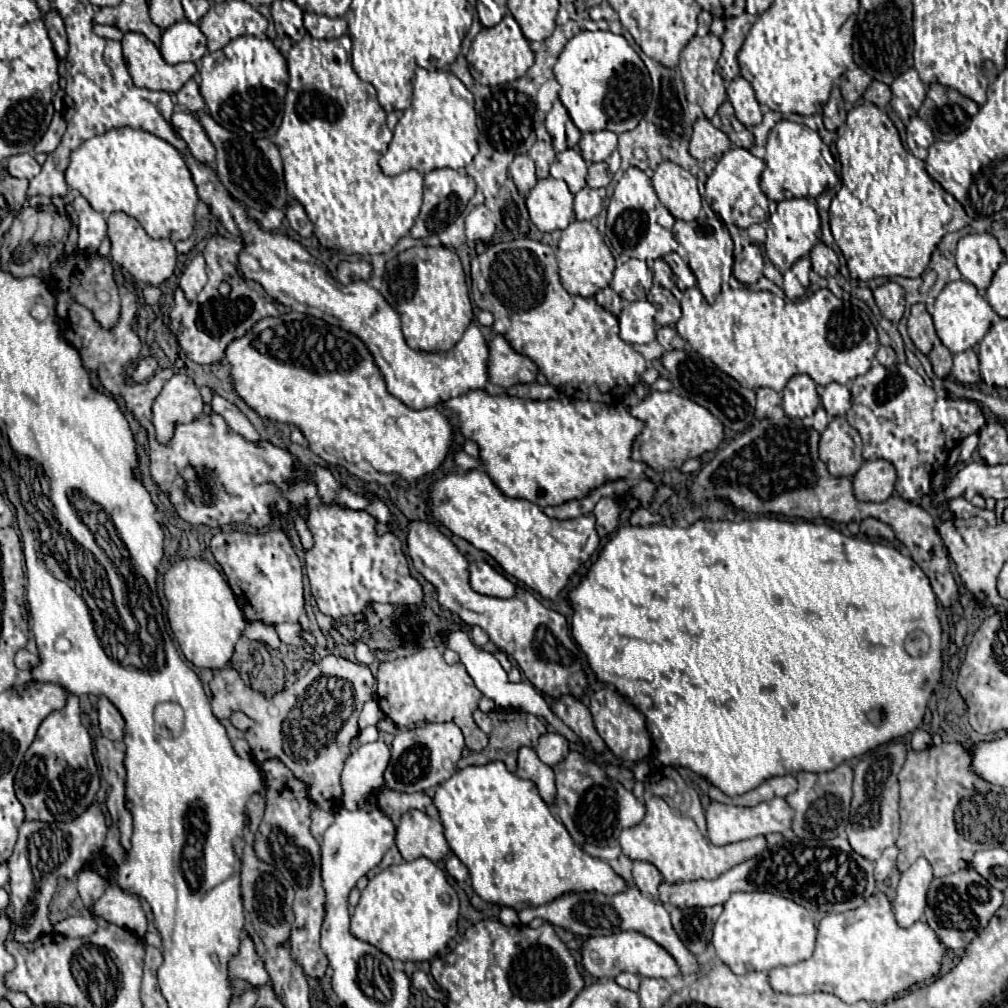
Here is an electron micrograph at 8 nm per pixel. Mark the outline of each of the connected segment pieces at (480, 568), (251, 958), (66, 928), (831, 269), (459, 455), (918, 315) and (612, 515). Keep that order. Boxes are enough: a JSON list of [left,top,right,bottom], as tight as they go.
[[470,562,516,598],[228,936,270,988],[54,914,96,938],[810,242,838,276],[456,450,482,470],[907,304,941,355],[594,498,620,538]]

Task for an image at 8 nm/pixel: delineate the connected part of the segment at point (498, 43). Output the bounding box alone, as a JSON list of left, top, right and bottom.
[466,14,534,86]

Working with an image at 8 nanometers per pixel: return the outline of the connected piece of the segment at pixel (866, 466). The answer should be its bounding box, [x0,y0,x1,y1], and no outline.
[854,460,896,502]

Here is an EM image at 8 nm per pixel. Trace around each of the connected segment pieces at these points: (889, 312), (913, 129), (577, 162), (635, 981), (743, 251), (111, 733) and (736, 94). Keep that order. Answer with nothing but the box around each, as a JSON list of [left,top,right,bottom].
[[874,282,904,322],[906,117,934,150],[550,148,586,194],[614,972,640,992],[732,244,764,284],[96,696,124,740],[728,78,762,126]]

